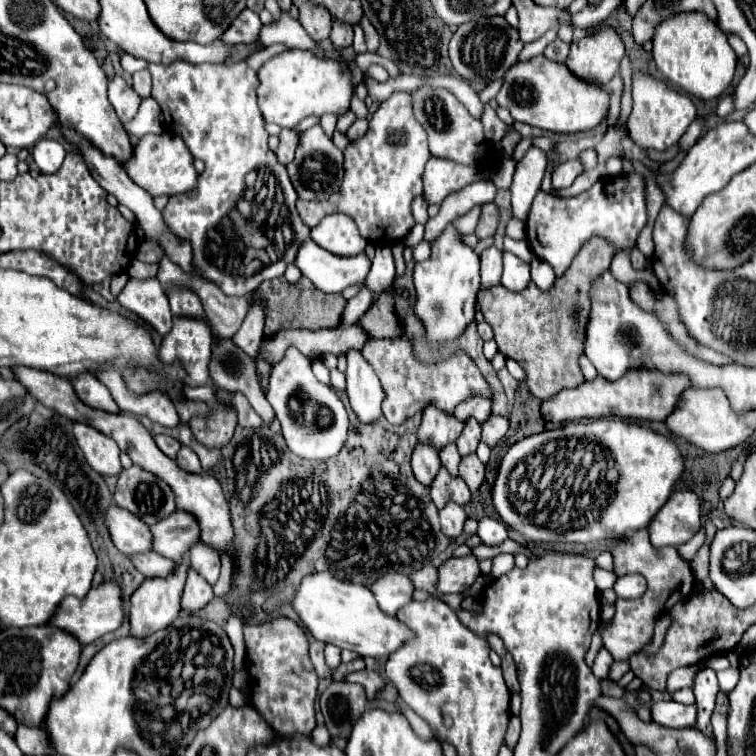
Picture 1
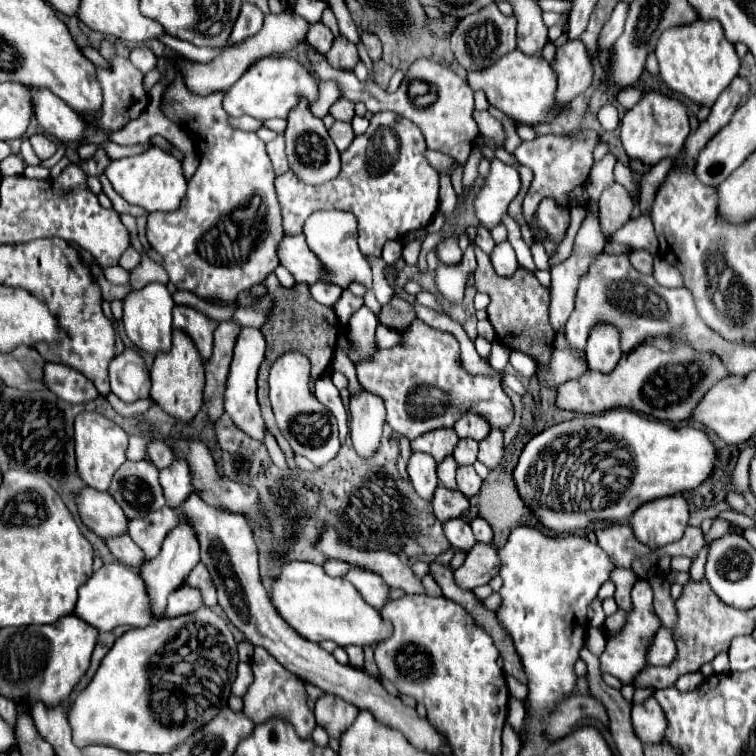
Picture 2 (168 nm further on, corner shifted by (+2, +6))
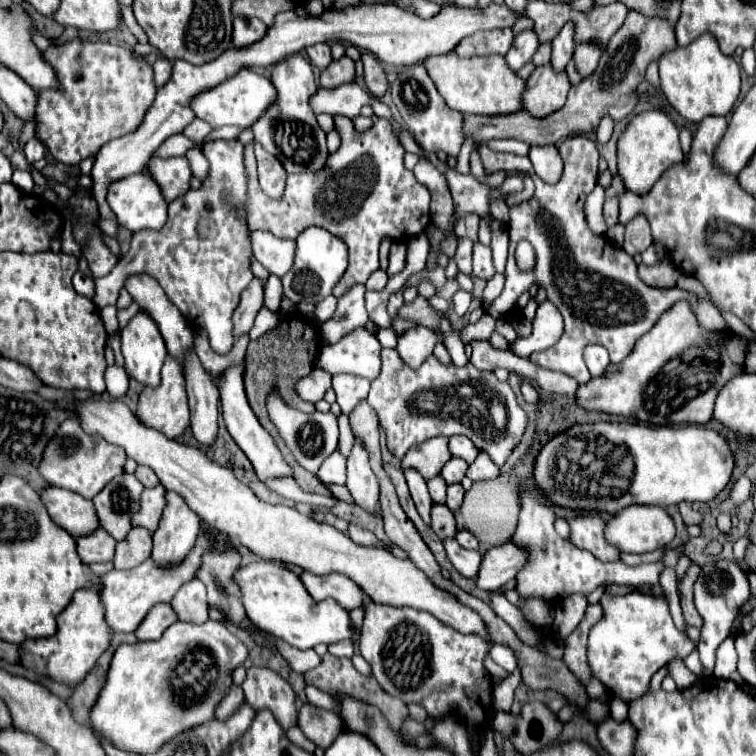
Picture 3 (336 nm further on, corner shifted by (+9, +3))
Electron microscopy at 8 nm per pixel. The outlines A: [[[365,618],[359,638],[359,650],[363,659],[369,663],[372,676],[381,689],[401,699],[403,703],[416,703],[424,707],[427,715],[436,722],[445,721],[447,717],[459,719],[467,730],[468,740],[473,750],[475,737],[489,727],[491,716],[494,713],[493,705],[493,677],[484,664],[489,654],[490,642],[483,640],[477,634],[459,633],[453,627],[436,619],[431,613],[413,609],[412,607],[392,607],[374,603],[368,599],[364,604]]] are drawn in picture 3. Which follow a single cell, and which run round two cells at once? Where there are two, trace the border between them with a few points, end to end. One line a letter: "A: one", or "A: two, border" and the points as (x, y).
A: one

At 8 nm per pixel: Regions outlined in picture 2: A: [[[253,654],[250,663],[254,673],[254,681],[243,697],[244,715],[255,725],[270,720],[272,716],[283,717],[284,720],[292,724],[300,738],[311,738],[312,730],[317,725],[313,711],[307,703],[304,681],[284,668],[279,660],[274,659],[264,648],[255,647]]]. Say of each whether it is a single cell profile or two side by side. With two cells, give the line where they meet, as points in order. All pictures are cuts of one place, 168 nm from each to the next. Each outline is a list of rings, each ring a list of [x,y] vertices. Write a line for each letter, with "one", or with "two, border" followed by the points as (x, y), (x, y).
A: one

